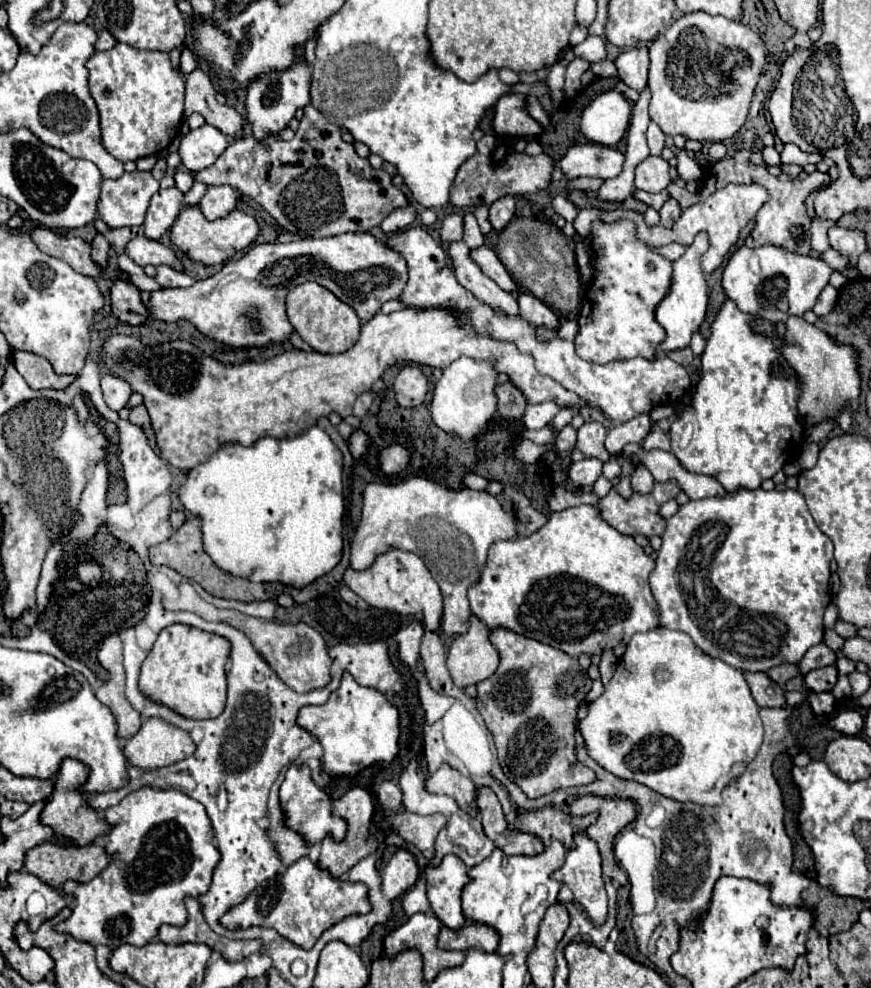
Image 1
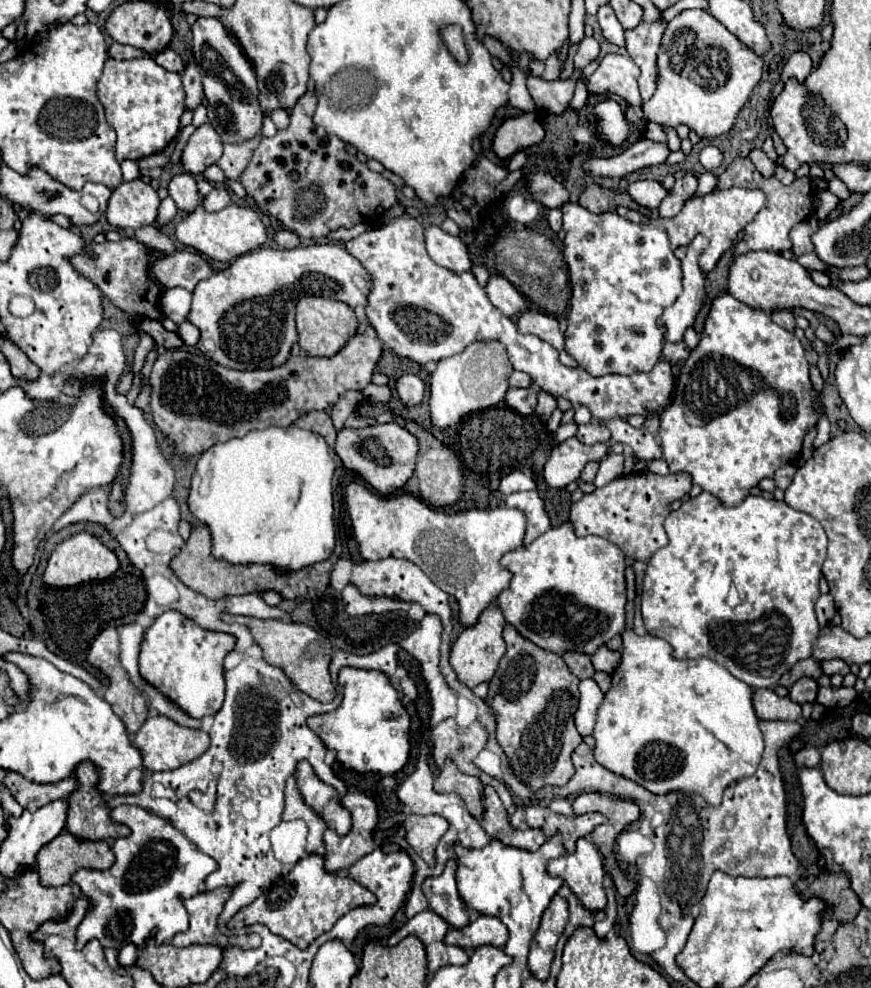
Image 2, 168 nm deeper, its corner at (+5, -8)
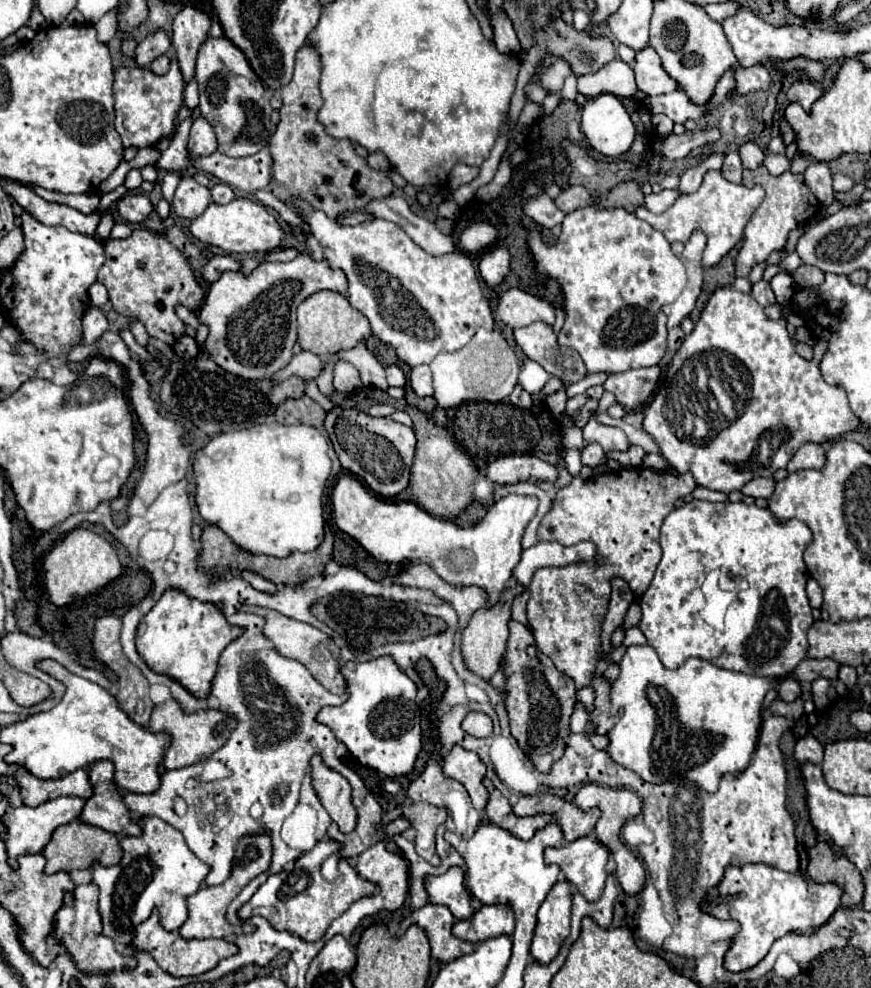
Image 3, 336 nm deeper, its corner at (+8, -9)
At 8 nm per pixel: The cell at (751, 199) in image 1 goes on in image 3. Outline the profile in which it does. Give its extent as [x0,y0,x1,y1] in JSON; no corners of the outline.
[636,171,764,267]

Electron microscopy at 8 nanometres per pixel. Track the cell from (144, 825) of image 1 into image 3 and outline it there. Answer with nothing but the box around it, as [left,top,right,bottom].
[92,817,210,939]

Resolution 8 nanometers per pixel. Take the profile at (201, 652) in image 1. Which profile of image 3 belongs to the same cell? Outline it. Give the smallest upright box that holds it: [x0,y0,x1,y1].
[136,589,242,697]

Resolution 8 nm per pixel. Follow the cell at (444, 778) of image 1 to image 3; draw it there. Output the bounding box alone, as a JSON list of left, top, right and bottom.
[442,745,488,811]

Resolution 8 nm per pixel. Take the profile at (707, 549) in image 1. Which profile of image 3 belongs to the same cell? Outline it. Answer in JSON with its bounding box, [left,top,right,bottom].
[638,499,814,675]

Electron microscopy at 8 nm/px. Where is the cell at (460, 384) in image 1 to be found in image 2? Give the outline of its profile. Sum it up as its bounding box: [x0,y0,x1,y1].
[431,340,513,428]

